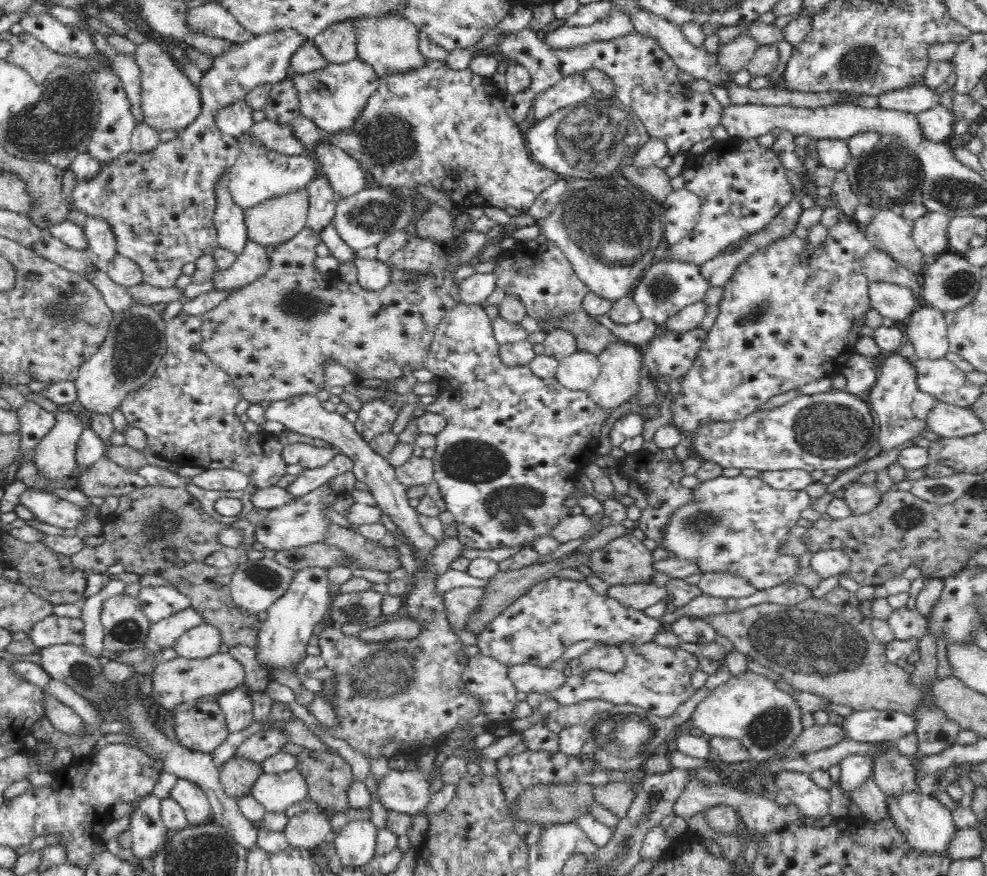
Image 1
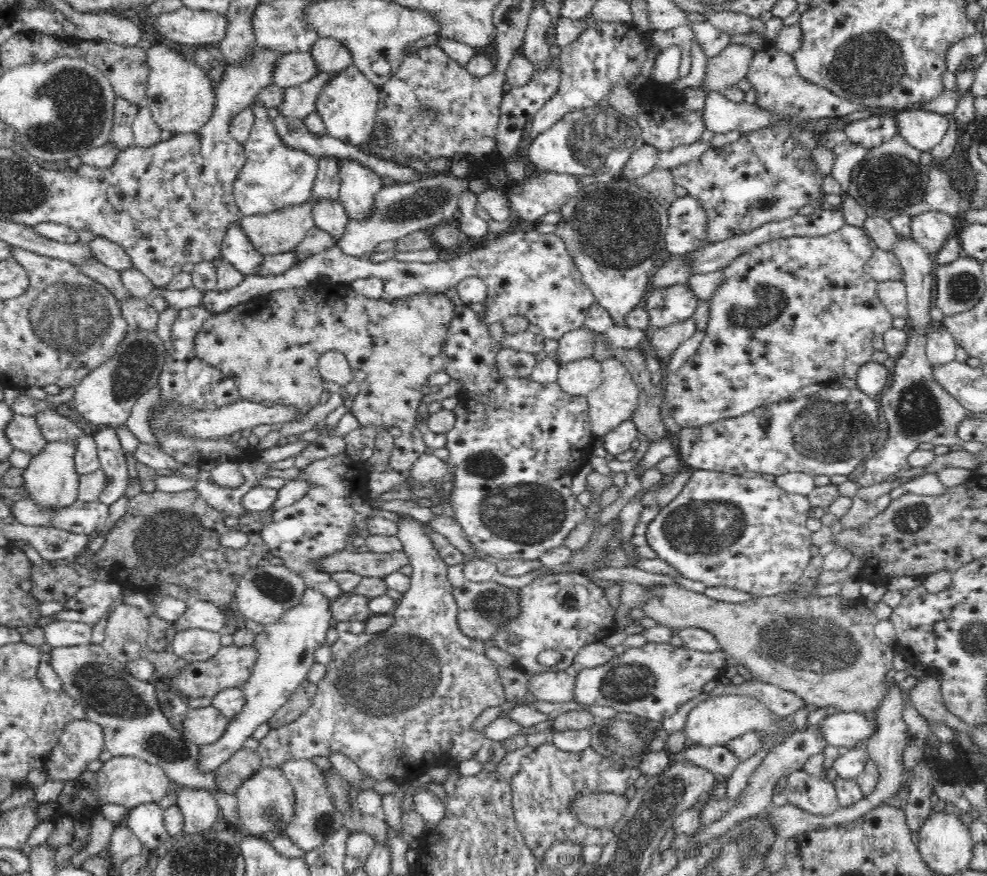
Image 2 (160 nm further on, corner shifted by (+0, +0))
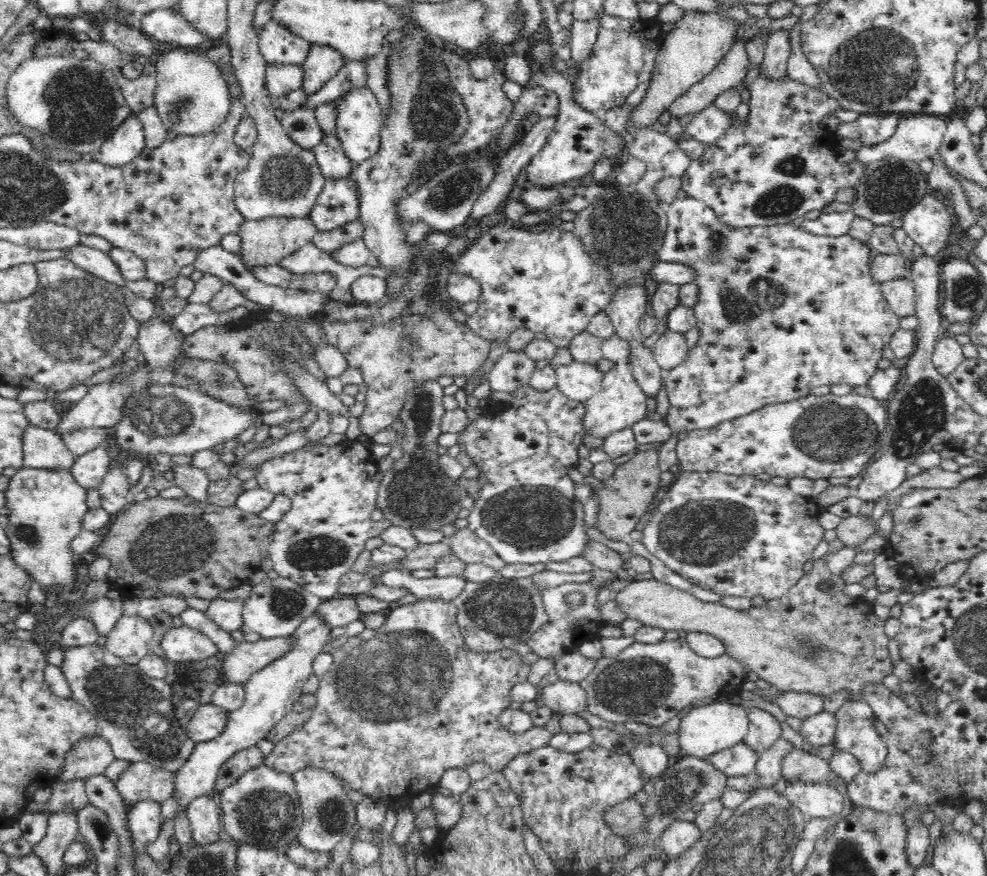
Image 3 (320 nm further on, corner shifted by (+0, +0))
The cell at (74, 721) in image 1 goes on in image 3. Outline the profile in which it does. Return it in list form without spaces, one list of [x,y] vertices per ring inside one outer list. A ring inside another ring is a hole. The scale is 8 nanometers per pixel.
[[[101,735],[84,739],[66,755],[66,762],[56,774],[56,781],[104,776],[108,766],[116,760],[111,744]]]

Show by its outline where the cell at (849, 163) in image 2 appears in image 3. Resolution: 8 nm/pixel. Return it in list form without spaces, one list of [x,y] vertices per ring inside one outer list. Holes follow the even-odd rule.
[[[912,114],[906,118],[899,118],[897,130],[886,142],[876,145],[862,145],[856,151],[856,161],[870,165],[872,162],[886,160],[903,160],[907,162],[922,162],[924,158],[934,158],[939,152],[942,140],[947,132],[948,119],[939,115]]]

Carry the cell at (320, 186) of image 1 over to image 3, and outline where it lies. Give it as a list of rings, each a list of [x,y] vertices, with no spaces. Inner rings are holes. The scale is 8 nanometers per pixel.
[[[330,132],[330,136],[324,136],[321,143],[313,148],[313,151],[318,165],[322,169],[324,180],[348,177],[353,170],[350,164],[351,160],[344,153],[336,133]]]

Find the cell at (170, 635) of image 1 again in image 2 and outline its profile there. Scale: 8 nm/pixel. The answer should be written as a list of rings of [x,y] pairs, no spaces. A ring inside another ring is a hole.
[[[192,600],[189,608],[181,620],[172,622],[176,631],[186,629],[202,629],[221,632],[226,624],[227,616],[216,604],[206,601]]]

